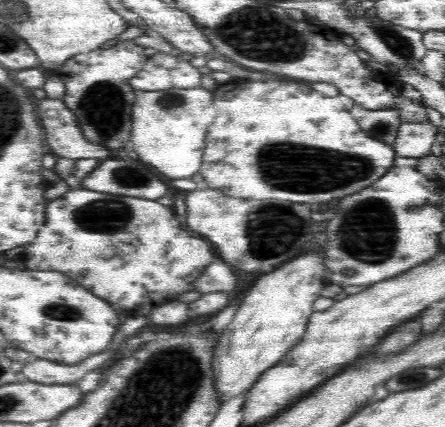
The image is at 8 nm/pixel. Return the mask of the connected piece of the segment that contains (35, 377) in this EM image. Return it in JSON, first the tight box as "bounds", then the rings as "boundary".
{"bounds":[21,343,116,385],"boundary":[[[110,343],[108,351],[92,355],[92,357],[88,357],[82,363],[76,363],[76,365],[62,365],[62,363],[52,363],[48,359],[44,361],[44,359],[38,358],[28,365],[23,364],[21,371],[26,379],[46,385],[74,383],[74,381],[80,381],[86,373],[90,373],[90,371],[98,369],[100,365],[104,365],[106,361],[110,361],[116,353],[116,347],[112,347],[112,345],[114,343]]]}

